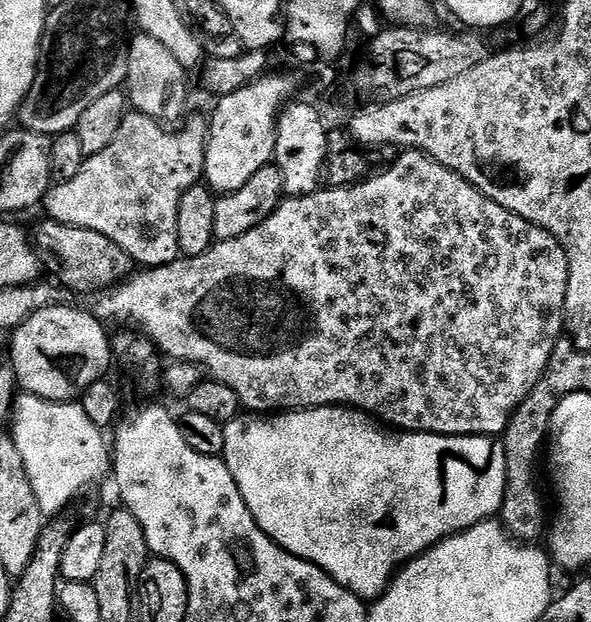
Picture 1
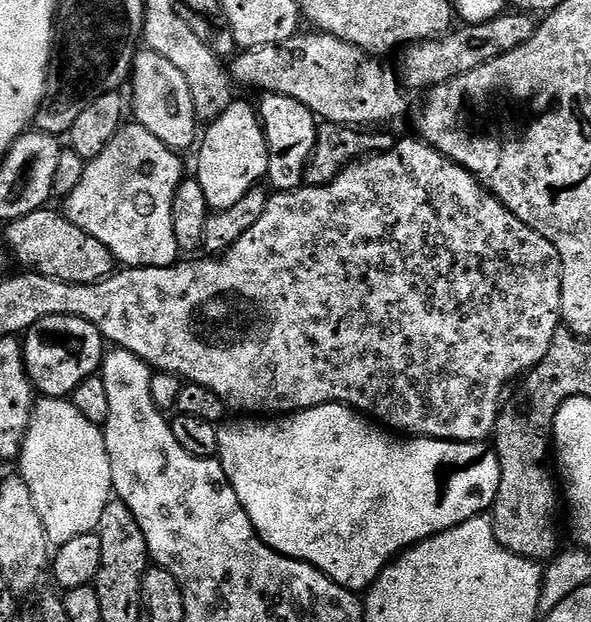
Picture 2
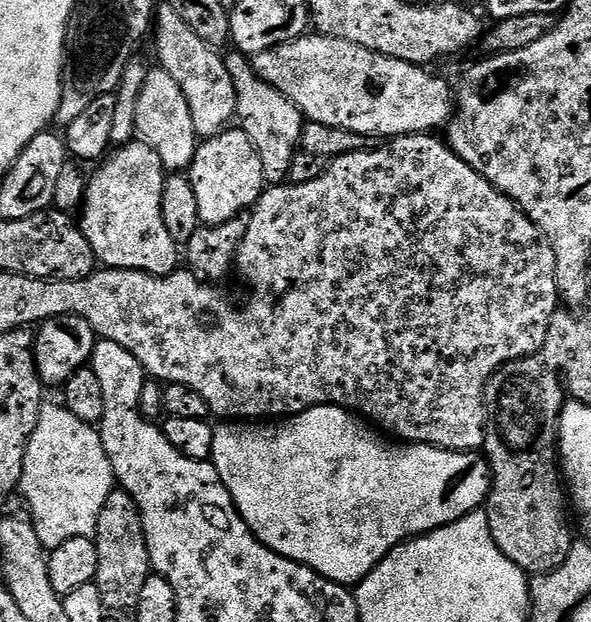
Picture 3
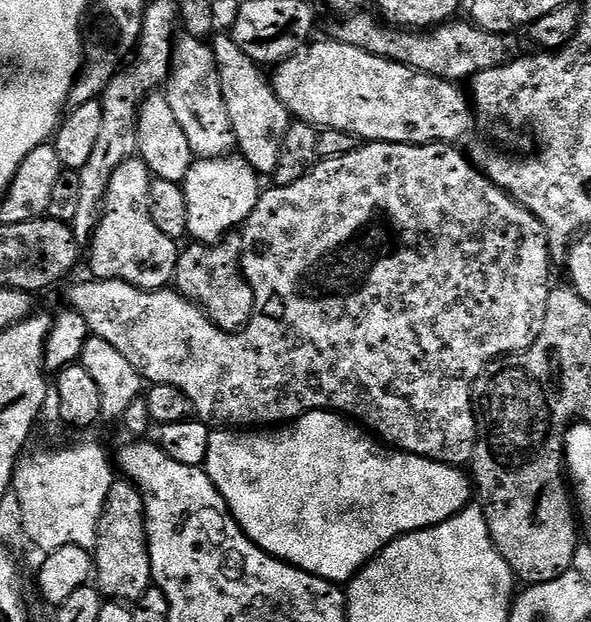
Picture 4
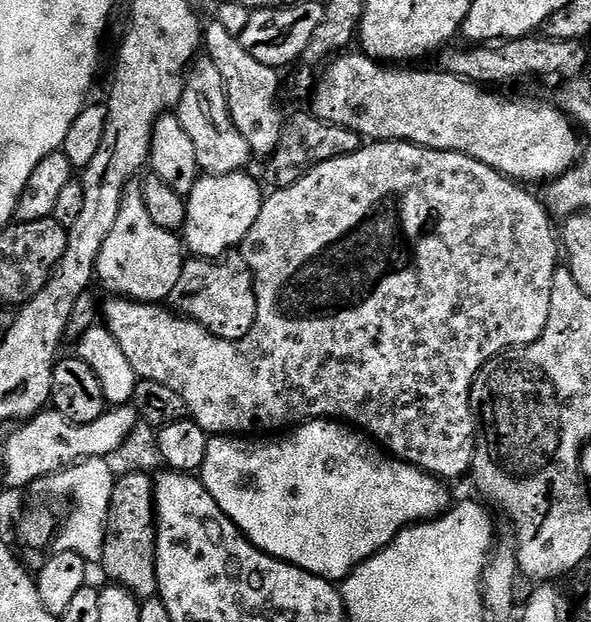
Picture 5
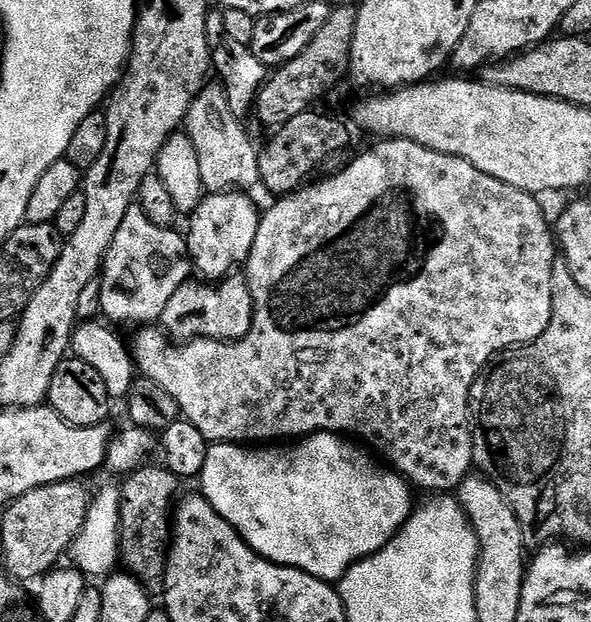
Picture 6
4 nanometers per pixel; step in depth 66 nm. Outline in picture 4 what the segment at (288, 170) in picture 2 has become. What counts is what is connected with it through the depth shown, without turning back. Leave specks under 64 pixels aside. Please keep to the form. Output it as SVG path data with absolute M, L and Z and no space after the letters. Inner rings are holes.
M231 35L219 36L211 41L212 53L216 59L220 81L224 83L224 96L227 98L232 133L236 135L239 153L255 172L275 173L284 152L284 139L294 117L272 88L272 81L266 75L265 69L255 64L250 54L245 54L239 48L238 42L232 40Z

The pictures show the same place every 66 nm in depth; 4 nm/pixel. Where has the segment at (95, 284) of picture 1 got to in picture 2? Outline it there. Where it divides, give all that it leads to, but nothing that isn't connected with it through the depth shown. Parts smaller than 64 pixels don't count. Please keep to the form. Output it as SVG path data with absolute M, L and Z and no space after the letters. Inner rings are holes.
M45 206L34 210L34 214L26 214L22 218L11 221L7 225L8 228L4 232L3 243L6 245L9 253L21 265L24 270L35 270L44 276L49 276L55 280L62 282L70 282L71 284L97 284L98 281L104 280L107 276L111 276L117 267L117 262L110 254L110 250L106 250L106 246L102 246L102 242L98 242L98 238L93 238L91 234L86 234L86 230L78 230L78 226L74 226L74 222L70 222L68 217L59 211L51 212L51 207Z

